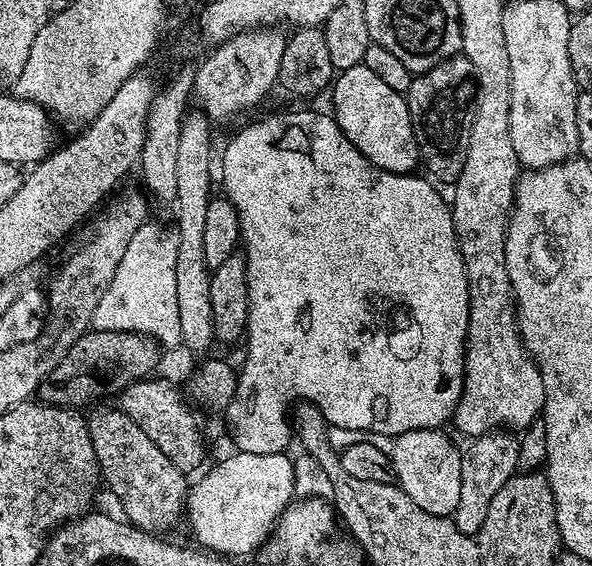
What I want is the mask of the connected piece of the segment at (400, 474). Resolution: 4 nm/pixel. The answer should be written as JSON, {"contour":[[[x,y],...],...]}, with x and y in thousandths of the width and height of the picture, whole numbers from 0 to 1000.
{"contour":[[[725,754],[723,758],[696,758],[689,765],[664,770],[660,790],[655,790],[655,816],[662,827],[664,845],[682,871],[731,910],[765,912],[770,885],[777,885],[777,829],[782,799],[752,769],[752,760]]]}

